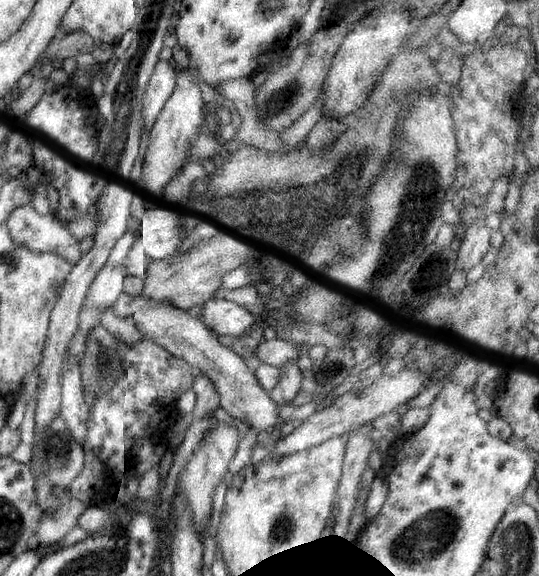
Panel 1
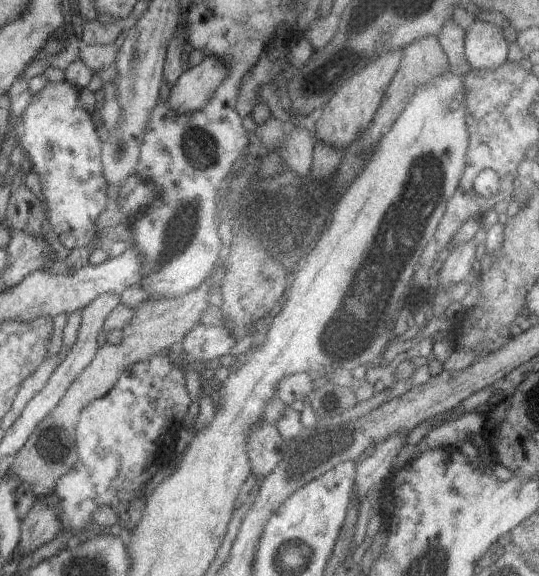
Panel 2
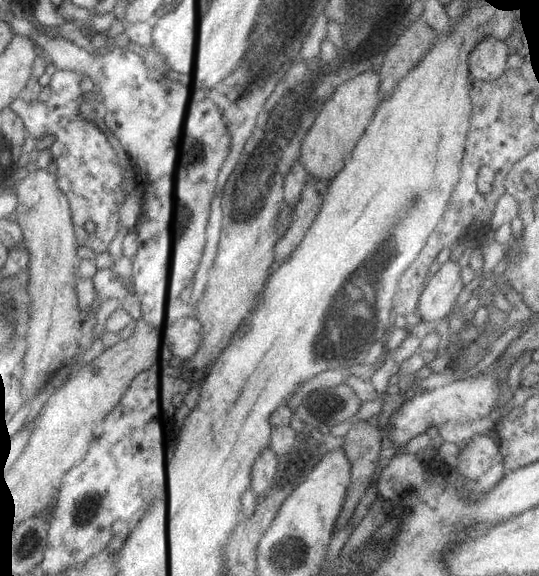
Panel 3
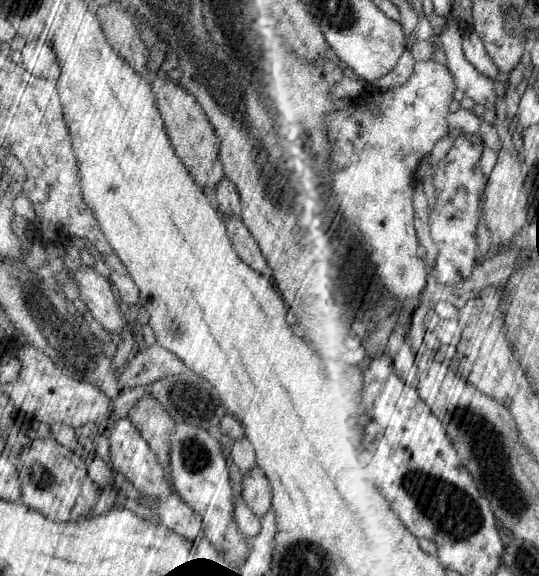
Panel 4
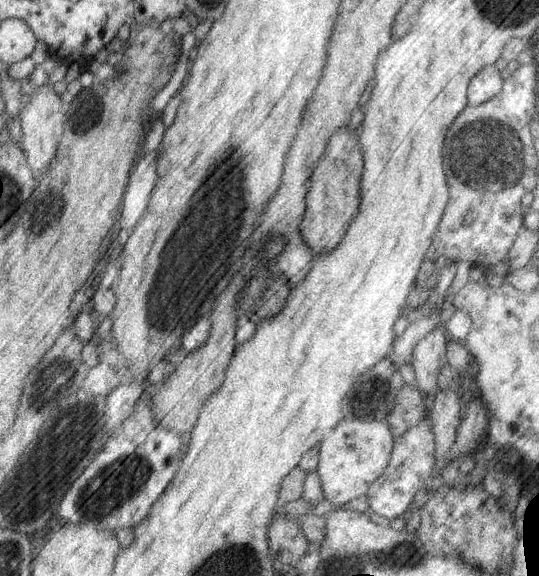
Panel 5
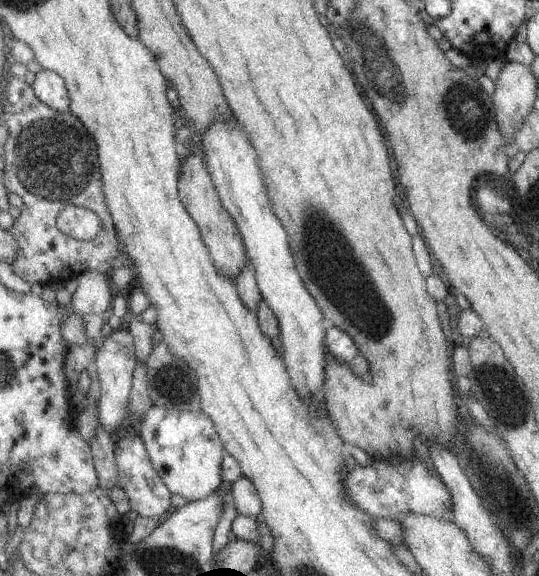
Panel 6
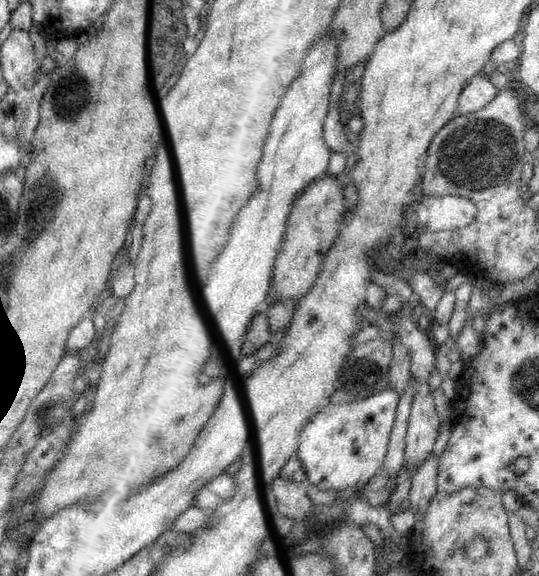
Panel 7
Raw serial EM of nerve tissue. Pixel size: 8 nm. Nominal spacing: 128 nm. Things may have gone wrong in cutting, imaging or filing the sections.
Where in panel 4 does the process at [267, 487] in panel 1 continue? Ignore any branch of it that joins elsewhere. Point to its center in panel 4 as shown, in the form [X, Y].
[197, 461]

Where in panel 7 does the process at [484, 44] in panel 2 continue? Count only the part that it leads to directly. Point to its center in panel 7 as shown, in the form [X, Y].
[478, 91]

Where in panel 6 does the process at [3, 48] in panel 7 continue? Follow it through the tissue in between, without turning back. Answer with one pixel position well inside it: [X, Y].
[515, 97]

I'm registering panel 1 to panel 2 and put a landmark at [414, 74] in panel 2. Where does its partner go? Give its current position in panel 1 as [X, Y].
[399, 65]

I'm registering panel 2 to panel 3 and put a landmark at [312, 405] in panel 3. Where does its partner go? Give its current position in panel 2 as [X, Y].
[322, 405]

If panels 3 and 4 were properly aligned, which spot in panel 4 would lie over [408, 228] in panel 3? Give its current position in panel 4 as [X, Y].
[121, 221]

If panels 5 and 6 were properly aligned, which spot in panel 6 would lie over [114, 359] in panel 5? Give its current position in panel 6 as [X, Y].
[432, 359]

